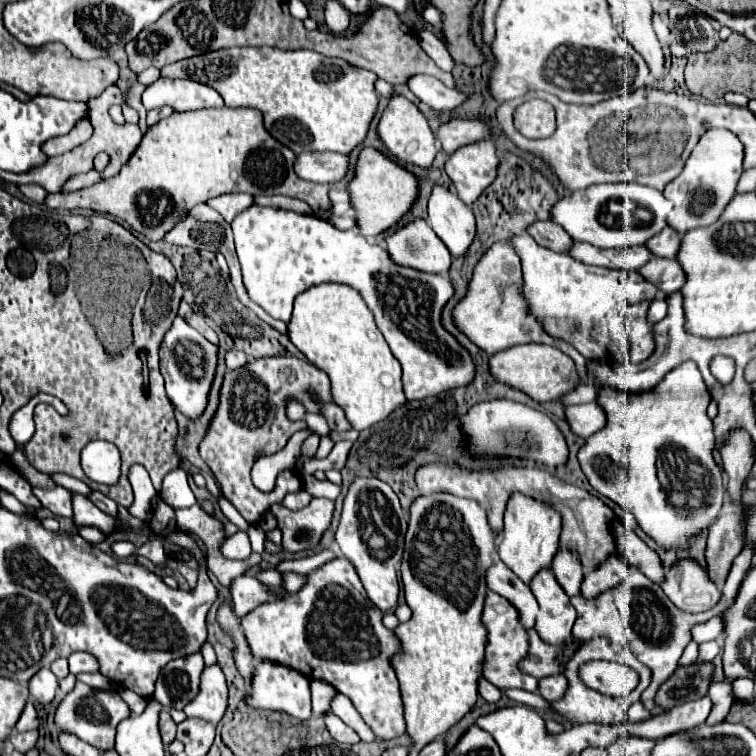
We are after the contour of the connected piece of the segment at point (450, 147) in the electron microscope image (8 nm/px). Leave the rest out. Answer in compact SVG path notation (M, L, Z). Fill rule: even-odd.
M452 119L448 123L440 123L434 129L434 135L442 147L444 153L454 153L458 147L480 141L488 135L488 127L480 121L464 121L464 119Z

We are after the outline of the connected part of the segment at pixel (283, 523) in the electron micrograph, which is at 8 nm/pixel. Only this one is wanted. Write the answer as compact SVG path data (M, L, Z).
M312 499L308 507L300 511L292 511L282 503L270 507L270 513L278 521L278 529L282 531L282 547L288 551L302 551L314 547L322 533L328 529L332 521L334 501L330 499Z

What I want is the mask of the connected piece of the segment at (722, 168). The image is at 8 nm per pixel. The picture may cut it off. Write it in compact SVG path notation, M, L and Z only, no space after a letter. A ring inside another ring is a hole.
M730 131L728 135L716 133L716 147L696 147L686 161L684 171L664 189L664 197L672 203L672 209L666 215L666 223L682 235L690 229L714 223L736 195L734 189L742 173L742 157L742 143Z

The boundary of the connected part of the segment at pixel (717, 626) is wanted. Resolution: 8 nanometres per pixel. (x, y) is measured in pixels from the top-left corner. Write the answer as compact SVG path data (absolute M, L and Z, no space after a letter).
M710 619L706 623L700 623L698 627L694 627L692 631L692 641L696 643L704 643L704 641L712 641L716 639L724 629L724 623L722 619Z

